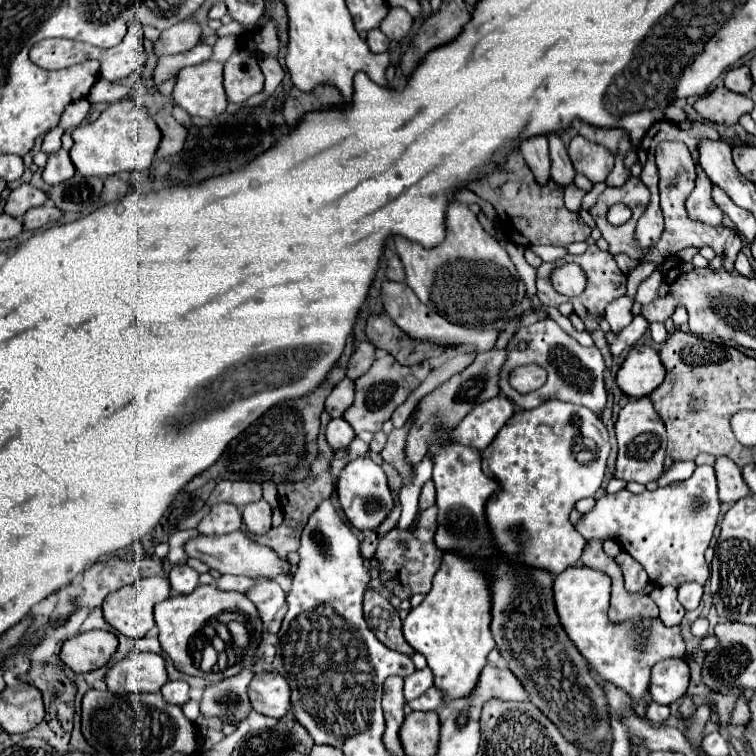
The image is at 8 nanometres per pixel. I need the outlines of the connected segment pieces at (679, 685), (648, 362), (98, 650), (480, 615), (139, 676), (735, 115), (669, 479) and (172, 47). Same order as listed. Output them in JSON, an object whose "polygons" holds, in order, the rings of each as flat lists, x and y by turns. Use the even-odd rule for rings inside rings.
{"polygons":[[[666,659,652,667,648,691,656,703,670,705,686,693,688,681,690,681,688,663,684,659]],[[636,345,624,359,616,383,630,399,650,395,666,377,660,355,650,345]],[[92,629,64,641,60,659,76,673,88,673,106,665,118,647,114,633,104,629]],[[444,551,442,565,434,575,434,587,424,601,414,607,404,619,404,637,422,653,428,667,434,671,434,685,442,687,446,699,470,695,480,671,486,665,486,655,494,649,490,633,492,623,492,591,490,573,476,559]],[[136,651,114,663,106,673,106,685,112,693,152,693,168,681,162,655]],[[718,85,712,93,700,97,694,103,694,109,702,115,702,119,716,125,734,125,754,107,752,99,746,95,728,91,724,85]],[[674,461,670,467,664,469,664,473,660,475,660,479,656,483,660,487,666,487,666,485,670,485,674,481,684,481,694,473,694,469,696,469,694,461,678,461,678,463]],[[188,17,160,35,158,43,154,45,154,53,156,55,176,55,176,53,190,51,198,45,200,35,202,35,200,25,192,17]]]}

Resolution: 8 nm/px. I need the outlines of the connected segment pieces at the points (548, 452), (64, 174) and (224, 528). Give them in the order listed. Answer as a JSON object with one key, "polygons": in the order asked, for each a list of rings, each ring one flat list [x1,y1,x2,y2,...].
{"polygons":[[[552,399,536,409,514,413,508,427,504,427,504,431,500,431,500,435,496,435,496,439,482,453,484,471,500,485,498,493,494,493,486,503,486,523,498,551,496,557,506,563,544,569,550,575,558,575,576,565,588,541,576,531,568,515,576,501,596,495,600,489,606,473,608,453,610,441,604,423,582,405]],[[60,149,60,151,48,155,48,163,46,163,44,173,42,173,42,179,48,185,62,183,64,179,70,179,72,175,74,175,74,165,72,165,66,149]],[[216,503,212,511,198,523,198,531,202,535,226,535,242,529,242,515,230,503]]]}

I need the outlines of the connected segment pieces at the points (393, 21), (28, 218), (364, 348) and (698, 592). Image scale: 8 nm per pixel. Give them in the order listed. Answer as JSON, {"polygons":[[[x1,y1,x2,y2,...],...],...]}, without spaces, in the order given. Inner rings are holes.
{"polygons":[[[392,7,386,15,386,19,380,23,380,31,392,41,400,41,408,33,412,21,414,19,410,17,408,11,404,11,402,7]],[[40,205,40,207,32,207,28,213,24,213,22,223,24,223,24,229,40,229,40,227,46,227,52,221,60,219,60,215,62,215,60,209,56,209,52,205]],[[362,341,362,343,356,347,356,351,352,353,352,357,350,357,348,371,346,371,348,379,354,381,354,379,358,379,360,375,364,375,364,373,372,367,374,359,376,359,376,347,374,347,372,343,368,343,368,341]],[[686,583,684,587,678,587,678,601,686,611,692,611,700,605,702,599,702,585,698,583]]]}

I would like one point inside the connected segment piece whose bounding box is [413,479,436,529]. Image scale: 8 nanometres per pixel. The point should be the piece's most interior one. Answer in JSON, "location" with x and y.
{"location":[428,498]}

